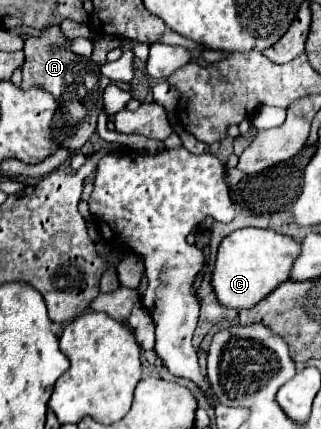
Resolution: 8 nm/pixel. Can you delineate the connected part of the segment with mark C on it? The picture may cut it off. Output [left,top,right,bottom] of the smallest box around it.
[211,229,301,309]

